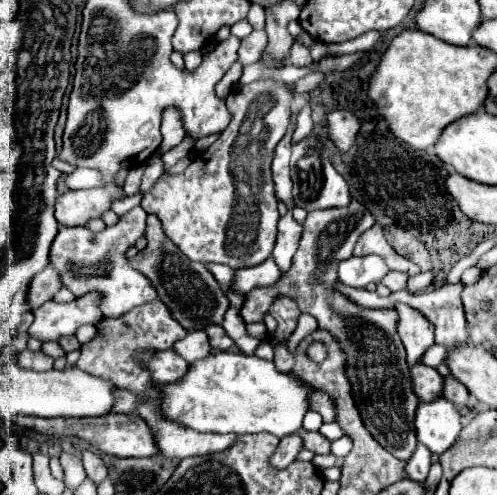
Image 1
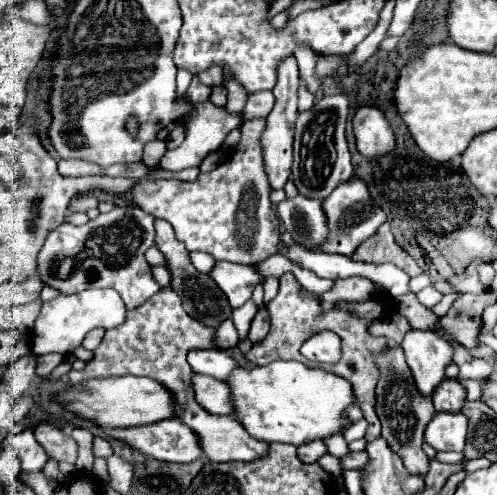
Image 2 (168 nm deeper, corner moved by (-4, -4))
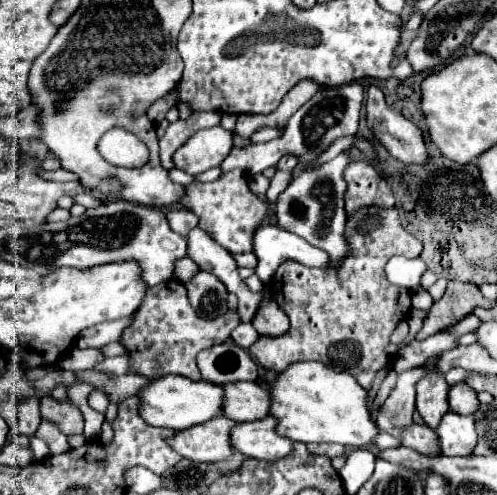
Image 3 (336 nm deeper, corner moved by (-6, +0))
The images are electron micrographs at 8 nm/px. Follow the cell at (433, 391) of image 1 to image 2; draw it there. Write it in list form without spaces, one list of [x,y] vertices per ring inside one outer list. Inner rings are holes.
[[[444,378],[444,384],[432,394],[436,412],[460,412],[466,402],[466,390],[458,378]]]

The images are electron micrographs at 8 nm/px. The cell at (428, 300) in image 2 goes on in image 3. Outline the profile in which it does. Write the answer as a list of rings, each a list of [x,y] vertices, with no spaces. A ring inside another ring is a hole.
[[[420,288],[420,290],[416,290],[414,294],[412,294],[412,308],[418,308],[418,310],[428,310],[430,306],[432,306],[432,296],[424,290],[424,288]]]

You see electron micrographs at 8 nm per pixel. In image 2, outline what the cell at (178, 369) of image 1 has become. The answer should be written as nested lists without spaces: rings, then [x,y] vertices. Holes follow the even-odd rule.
[[[192,374],[192,388],[196,402],[210,414],[230,414],[230,390],[224,382],[204,374]]]

